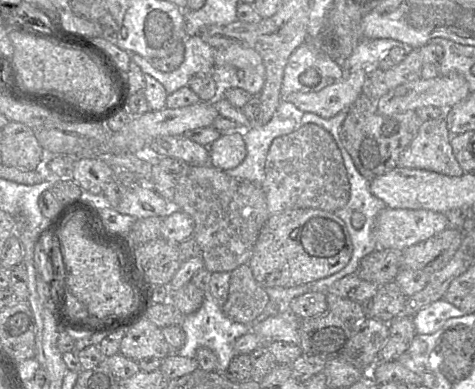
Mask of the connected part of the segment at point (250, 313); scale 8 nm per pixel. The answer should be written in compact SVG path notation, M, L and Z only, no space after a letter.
M246 263L231 272L228 297L221 309L230 320L252 325L269 300L265 287L257 282L249 264Z

